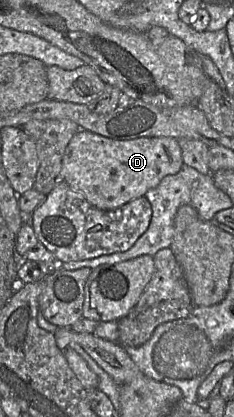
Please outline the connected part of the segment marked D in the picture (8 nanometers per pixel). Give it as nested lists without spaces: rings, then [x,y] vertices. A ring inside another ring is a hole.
[[[79,130],[70,140],[62,159],[61,180],[84,195],[100,210],[113,210],[145,196],[161,180],[177,174],[183,166],[178,139],[172,137],[142,137],[114,140],[99,134]]]

